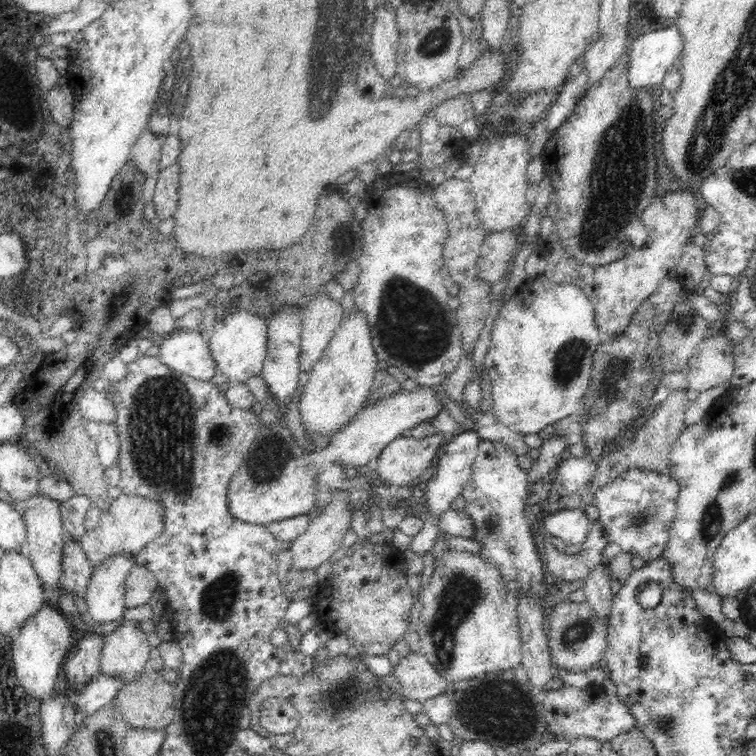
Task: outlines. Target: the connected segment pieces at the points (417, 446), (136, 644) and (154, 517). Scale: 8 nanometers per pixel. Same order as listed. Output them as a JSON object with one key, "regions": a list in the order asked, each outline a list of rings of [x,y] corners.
{"regions":[[[[438,432],[426,438],[398,437],[379,454],[378,476],[394,489],[416,482],[432,466],[430,462],[439,454],[443,437]]],[[[128,620],[110,634],[103,635],[101,654],[101,674],[121,676],[125,683],[138,681],[139,676],[148,669],[152,646],[147,634]]],[[[120,494],[110,500],[111,506],[102,511],[101,522],[96,529],[86,531],[81,537],[80,547],[87,556],[88,562],[93,566],[100,566],[104,560],[112,555],[138,555],[147,545],[160,536],[164,528],[164,507],[159,500]]]]}

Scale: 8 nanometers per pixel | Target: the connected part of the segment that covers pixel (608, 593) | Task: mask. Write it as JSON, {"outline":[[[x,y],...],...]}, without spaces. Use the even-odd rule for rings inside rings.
{"outline":[[[606,564],[599,565],[582,582],[586,592],[585,602],[598,618],[606,618],[611,612],[614,592],[611,590],[611,575]]]}

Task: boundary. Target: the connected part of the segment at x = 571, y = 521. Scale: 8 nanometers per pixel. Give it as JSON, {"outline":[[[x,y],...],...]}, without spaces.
{"outline":[[[562,510],[544,520],[545,531],[554,538],[559,538],[566,544],[566,547],[580,546],[588,537],[591,528],[591,521],[587,514],[577,510]]]}

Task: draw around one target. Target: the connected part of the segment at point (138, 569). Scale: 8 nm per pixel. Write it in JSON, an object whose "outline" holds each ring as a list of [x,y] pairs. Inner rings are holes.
{"outline":[[[135,564],[125,582],[126,608],[146,604],[157,588],[157,579],[151,570]]]}

